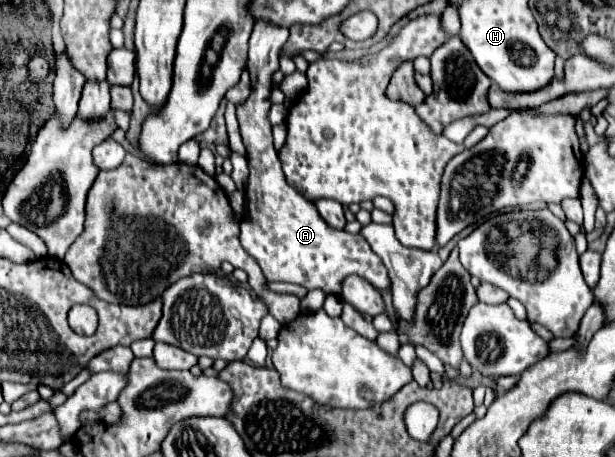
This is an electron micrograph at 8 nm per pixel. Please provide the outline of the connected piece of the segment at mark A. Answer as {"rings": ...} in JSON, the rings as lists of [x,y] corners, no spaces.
{"rings":[[[259,20],[249,38],[247,70],[251,76],[251,94],[237,106],[237,120],[247,150],[249,176],[245,187],[247,214],[241,218],[241,246],[251,254],[269,282],[295,282],[307,290],[321,288],[327,294],[341,294],[341,282],[349,274],[369,280],[377,290],[389,288],[389,276],[383,260],[371,250],[361,234],[333,230],[319,218],[315,204],[295,192],[281,170],[279,154],[273,146],[273,126],[269,122],[273,74],[279,70],[279,50],[289,38],[287,28],[275,28]]]}

